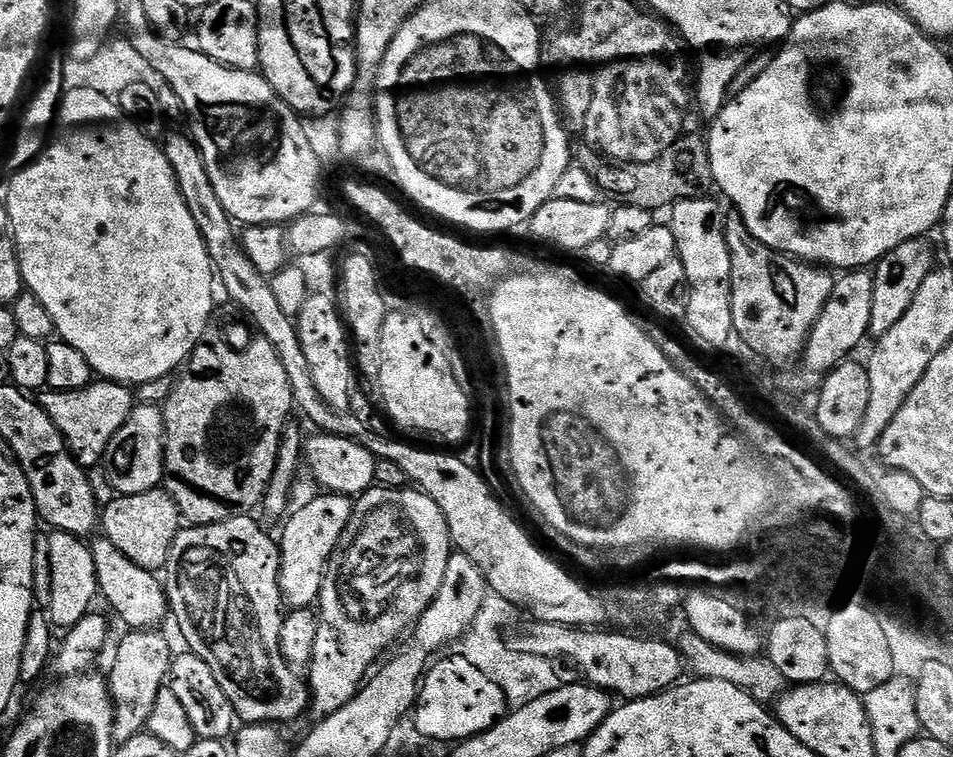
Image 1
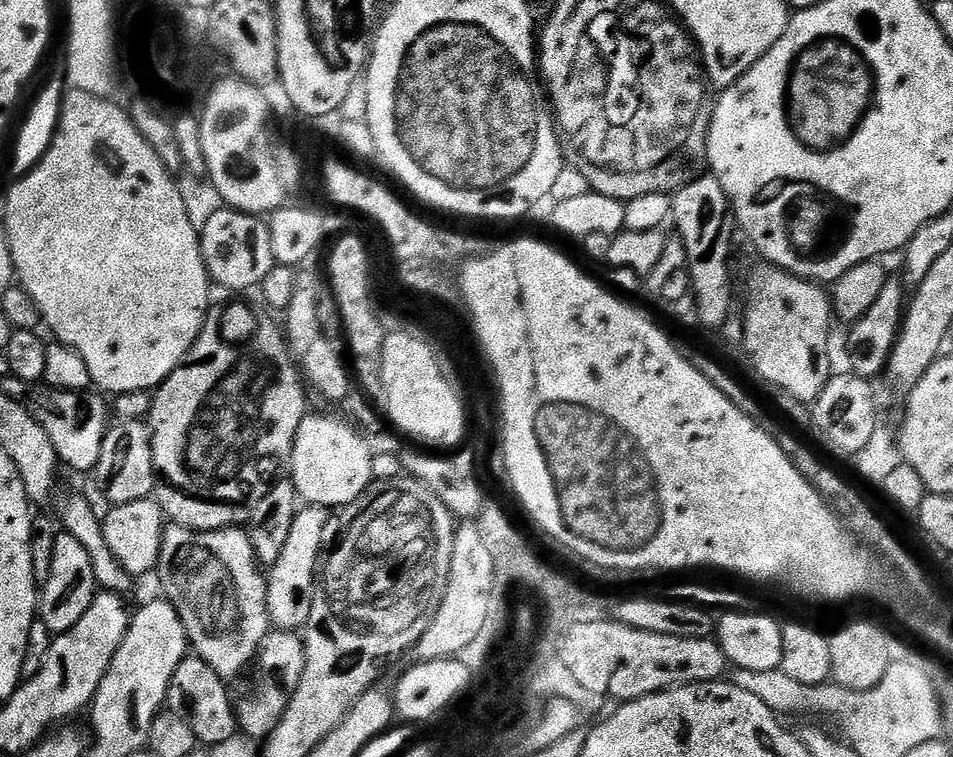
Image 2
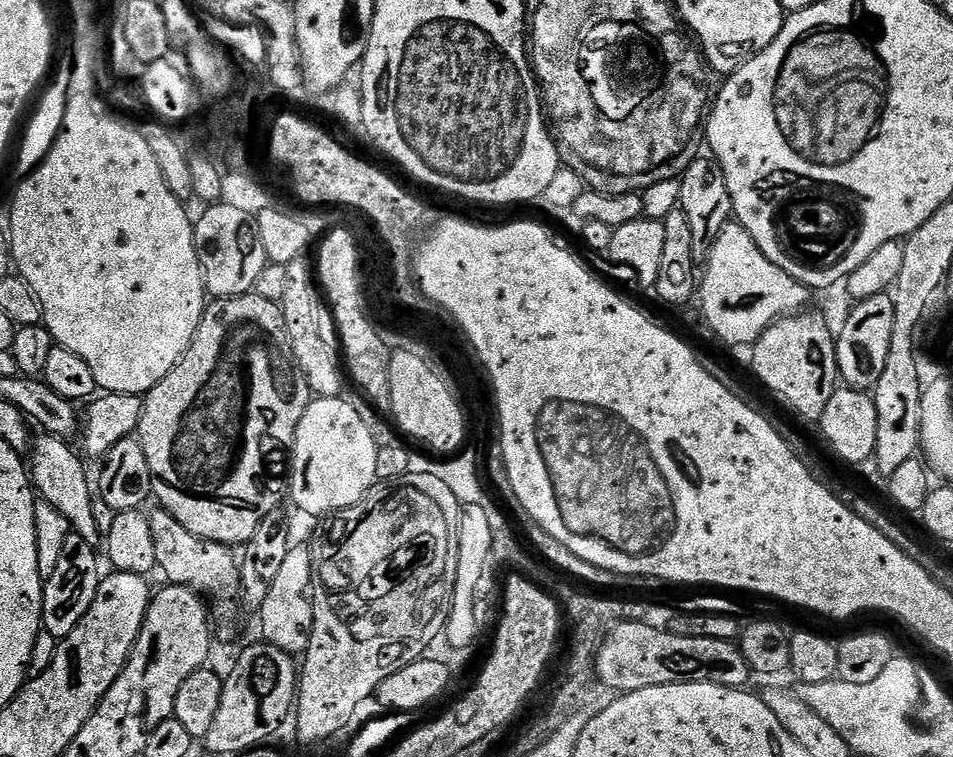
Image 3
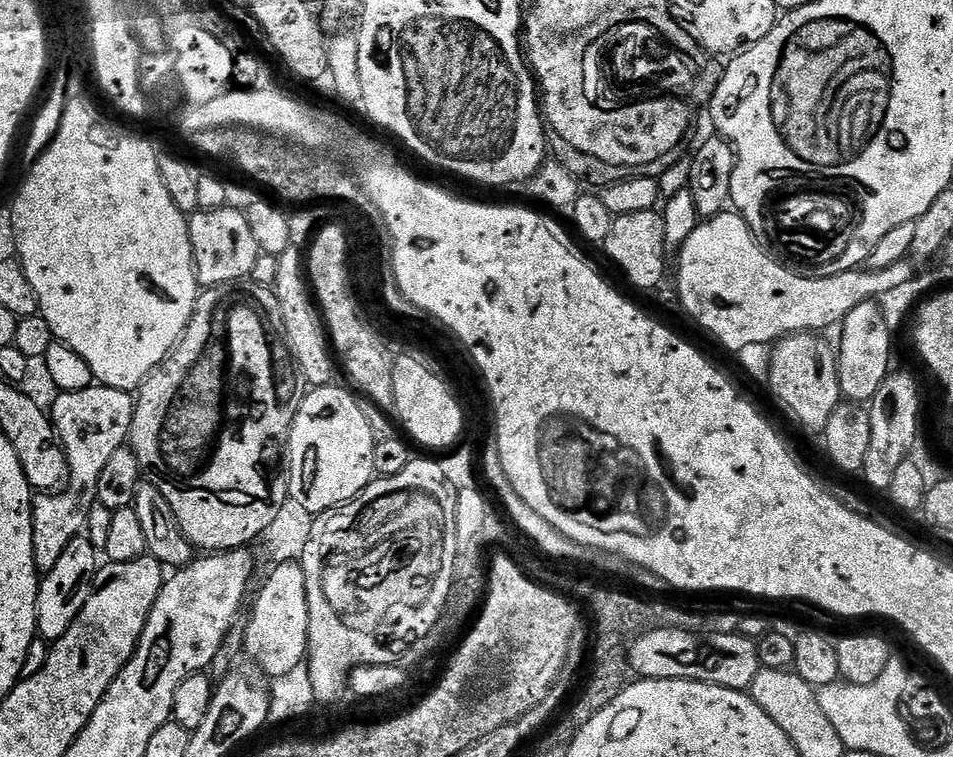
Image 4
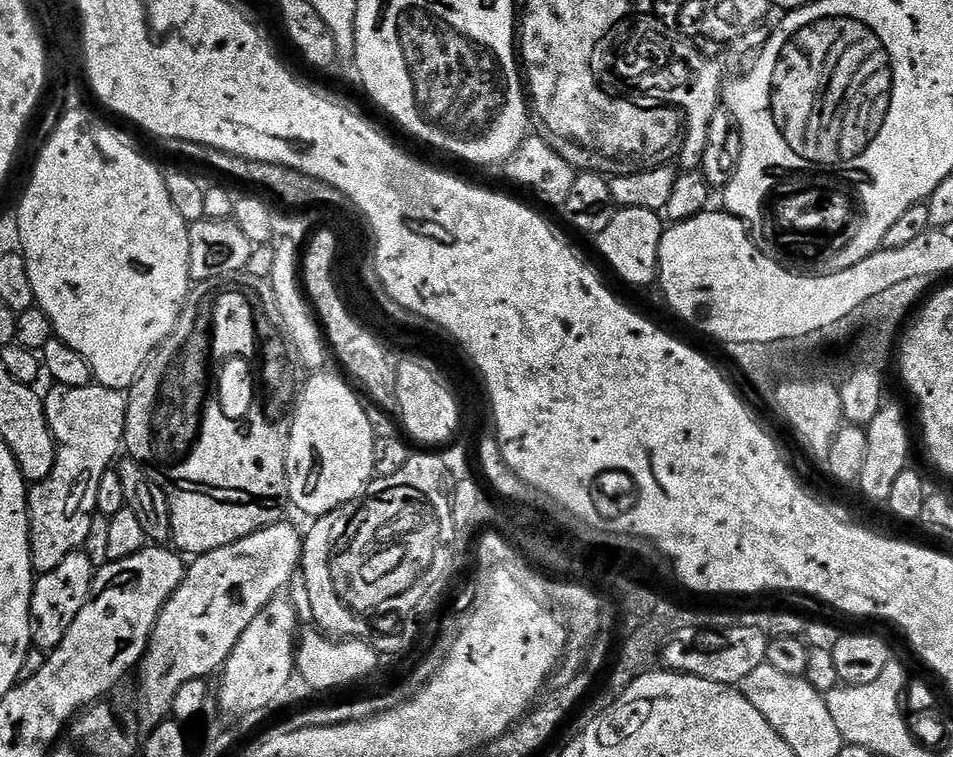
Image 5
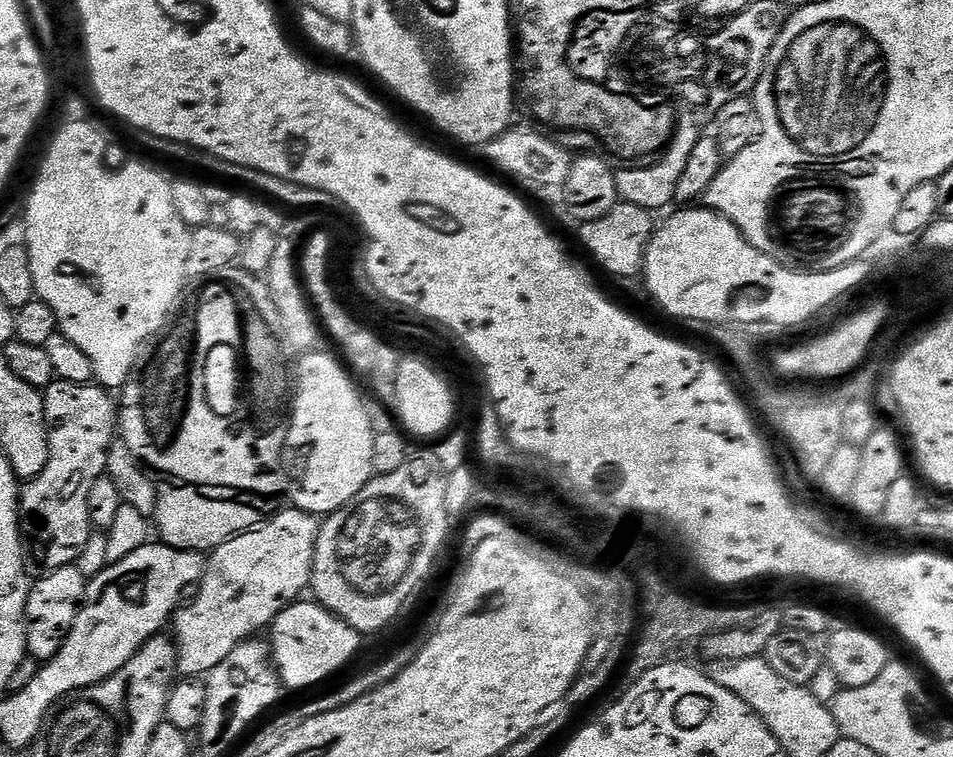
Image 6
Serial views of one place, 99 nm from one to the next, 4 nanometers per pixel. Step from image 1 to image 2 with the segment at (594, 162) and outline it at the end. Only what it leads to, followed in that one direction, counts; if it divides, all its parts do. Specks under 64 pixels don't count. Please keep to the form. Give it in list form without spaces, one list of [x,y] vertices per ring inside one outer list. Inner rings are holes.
[[[705,98],[702,106],[698,106],[698,115],[694,117],[694,126],[690,126],[690,134],[686,134],[686,142],[682,142],[678,146],[678,150],[674,154],[670,154],[670,158],[666,158],[666,162],[654,166],[654,170],[615,172],[609,168],[592,164],[585,159],[581,159],[578,166],[582,170],[586,182],[590,182],[592,191],[598,194],[606,194],[606,198],[627,202],[651,192],[674,194],[679,188],[690,186],[690,182],[694,182],[699,176],[703,176],[709,171],[708,135],[710,134],[710,122],[715,109],[716,100]]]

